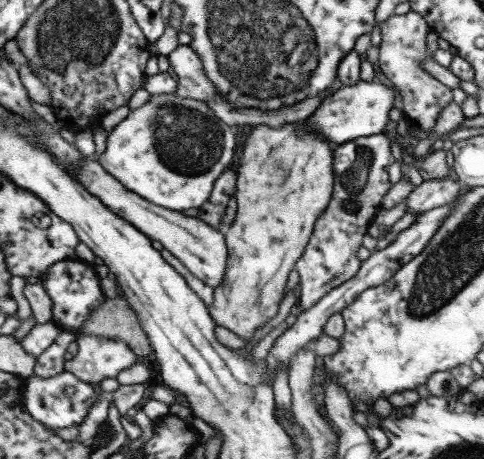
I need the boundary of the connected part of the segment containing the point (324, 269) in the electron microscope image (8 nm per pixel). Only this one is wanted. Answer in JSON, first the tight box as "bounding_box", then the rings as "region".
{"bounding_box":[295,133,396,313],"region":[[[386,133],[360,137],[359,139],[348,141],[348,143],[333,149],[333,173],[334,188],[328,207],[319,215],[314,229],[309,237],[304,254],[296,263],[295,269],[300,276],[297,288],[296,312],[301,313],[310,308],[314,303],[320,301],[320,297],[332,291],[338,285],[342,285],[352,276],[358,273],[361,262],[357,259],[358,251],[363,247],[364,235],[368,225],[374,221],[376,212],[381,209],[384,196],[390,190],[392,184],[389,181],[388,167],[396,162],[392,155],[390,135]]]}

